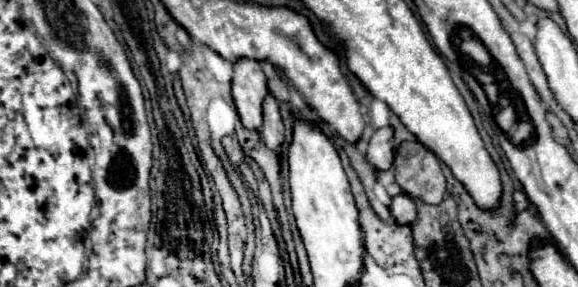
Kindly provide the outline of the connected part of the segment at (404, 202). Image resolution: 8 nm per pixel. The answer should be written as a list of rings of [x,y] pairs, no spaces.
[[[399,194],[393,198],[393,204],[391,204],[391,214],[393,218],[399,222],[399,224],[411,224],[417,216],[417,210],[415,210],[415,202],[409,194]]]

